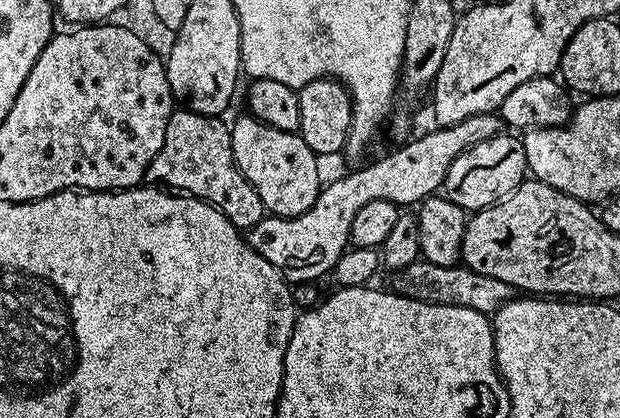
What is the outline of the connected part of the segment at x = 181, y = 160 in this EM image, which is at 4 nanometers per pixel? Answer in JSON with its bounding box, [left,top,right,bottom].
[146,110,264,230]

